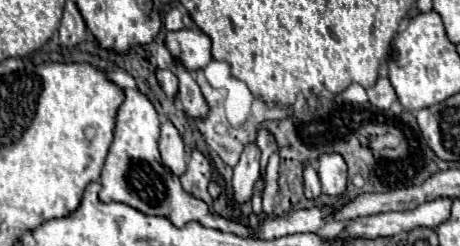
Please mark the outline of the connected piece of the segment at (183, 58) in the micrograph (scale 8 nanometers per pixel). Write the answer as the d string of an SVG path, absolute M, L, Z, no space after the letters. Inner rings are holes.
M182 28L166 34L166 46L188 70L200 70L212 60L210 38L194 28Z

